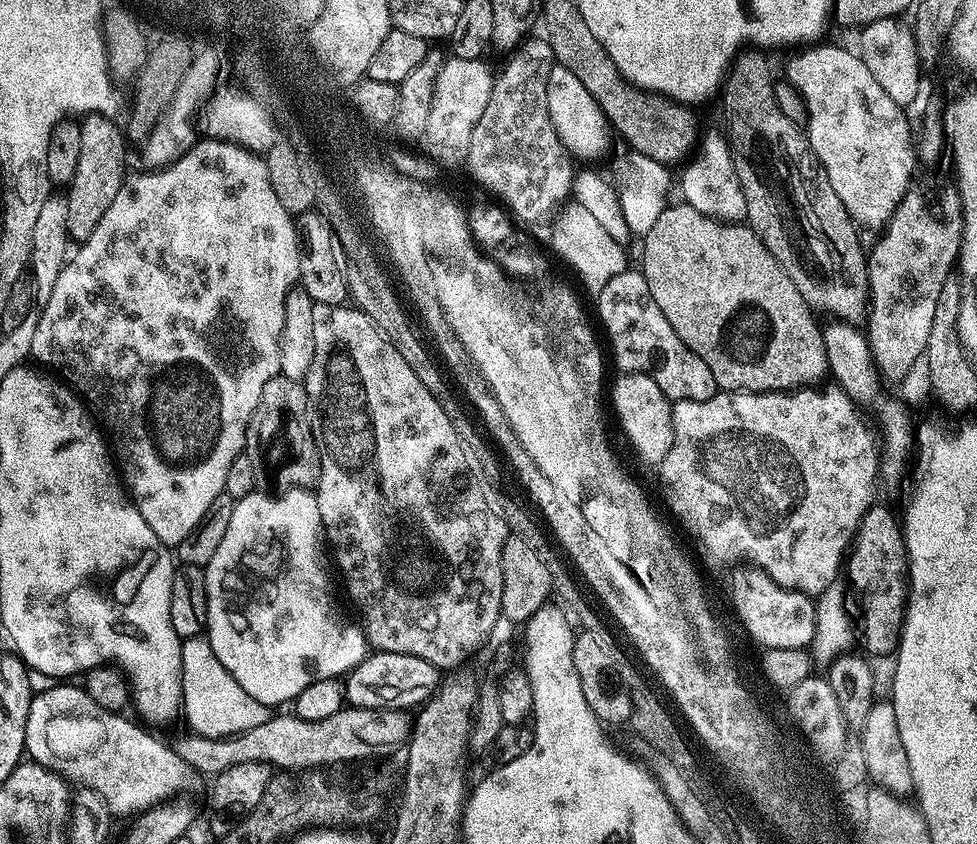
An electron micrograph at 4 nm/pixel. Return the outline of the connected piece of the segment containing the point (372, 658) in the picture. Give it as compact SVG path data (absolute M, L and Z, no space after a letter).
M372 650L365 655L362 662L358 662L352 671L347 673L343 681L344 699L353 708L412 710L427 702L432 693L440 687L442 683L440 676L441 669L426 662L426 658L418 658L414 654Z

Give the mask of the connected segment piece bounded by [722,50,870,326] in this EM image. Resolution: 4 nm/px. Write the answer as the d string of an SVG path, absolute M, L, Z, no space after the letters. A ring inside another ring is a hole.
M746 50L738 56L729 71L723 85L722 85L722 97L724 96L724 108L728 112L732 112L732 121L728 124L728 132L726 131L726 139L728 141L729 148L732 149L732 161L736 167L736 173L738 174L738 182L742 186L742 190L746 194L746 210L748 211L746 220L758 235L762 238L762 242L766 246L766 250L770 250L770 254L774 254L774 258L781 264L781 266L788 272L788 277L794 282L794 286L798 286L798 290L802 294L802 298L811 306L817 313L823 314L823 312L829 312L829 317L835 318L837 321L845 324L854 324L857 326L865 323L868 311L870 309L870 289L868 287L868 258L866 255L866 248L860 245L861 233L858 231L857 225L846 224L844 226L844 248L840 244L838 248L838 242L834 244L834 234L830 234L826 230L826 224L830 222L824 222L824 218L820 218L816 212L810 210L808 202L804 200L804 194L802 194L802 188L806 184L804 178L810 178L812 174L800 174L800 172L812 172L812 164L810 164L810 154L812 152L811 146L808 144L808 138L803 127L800 128L787 116L786 113L780 109L780 100L776 97L776 80L772 77L772 64L767 60L765 53L760 50Z

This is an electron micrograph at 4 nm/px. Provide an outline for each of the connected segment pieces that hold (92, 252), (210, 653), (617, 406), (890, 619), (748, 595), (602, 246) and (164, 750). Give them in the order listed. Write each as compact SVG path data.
M200 138L188 152L167 167L140 170L137 176L129 175L114 202L110 202L106 214L102 214L102 222L94 226L94 234L90 234L90 238L83 240L77 248L80 249L71 253L68 263L58 274L50 298L43 301L44 309L39 309L31 359L63 377L91 405L110 437L110 448L126 491L142 518L146 518L146 526L158 534L163 544L178 545L182 538L196 529L198 522L202 522L206 510L210 510L210 502L224 495L230 465L249 443L252 415L258 406L258 398L262 398L262 388L270 378L280 375L280 335L286 312L285 298L300 278L302 241L296 231L293 213L278 202L278 194L274 194L270 182L268 162L263 155L228 140Z
M207 635L187 637L182 643L182 716L188 719L193 733L206 738L222 738L237 736L240 732L254 730L254 726L262 726L272 715L273 709L267 704L258 702L258 698L250 698L238 682L218 662L218 654L210 646Z
M625 372L617 377L612 384L612 408L620 419L620 428L642 459L649 460L652 466L659 465L666 458L666 450L670 450L672 441L673 401L658 390L658 382L645 372Z
M881 502L873 503L868 513L860 520L860 531L854 538L854 551L850 556L852 568L856 571L856 586L864 599L864 644L870 648L873 644L891 642L891 647L899 647L900 632L904 628L904 610L910 591L906 579L908 571L908 549L904 546L904 534L901 521Z
M750 566L747 572L740 567L733 571L730 586L732 606L751 638L765 649L782 649L785 652L809 647L816 625L815 601L803 592L784 588L761 568Z
M575 202L567 203L557 220L553 221L549 233L551 251L556 252L579 274L585 288L592 296L600 295L607 282L627 271L625 247L610 236L599 221L583 206Z
M68 682L59 684L62 685L44 692L37 691L32 697L25 751L35 763L59 773L69 783L76 782L92 789L89 791L101 798L110 813L117 817L139 815L195 786L198 774L169 743L164 744L150 734L149 729L139 723L134 724L123 713L104 708L83 687L70 686Z

